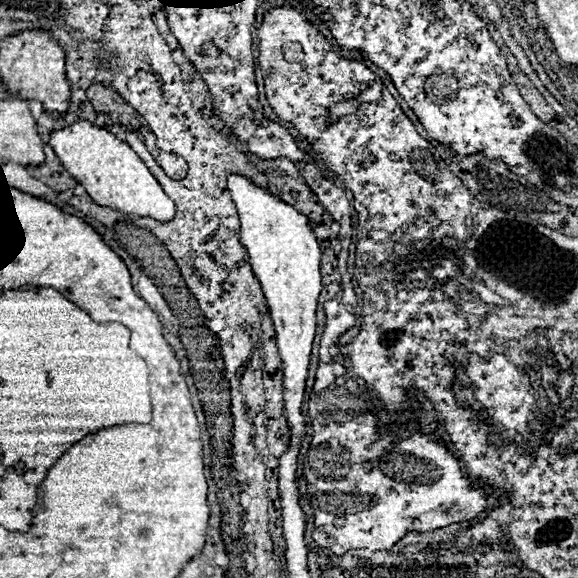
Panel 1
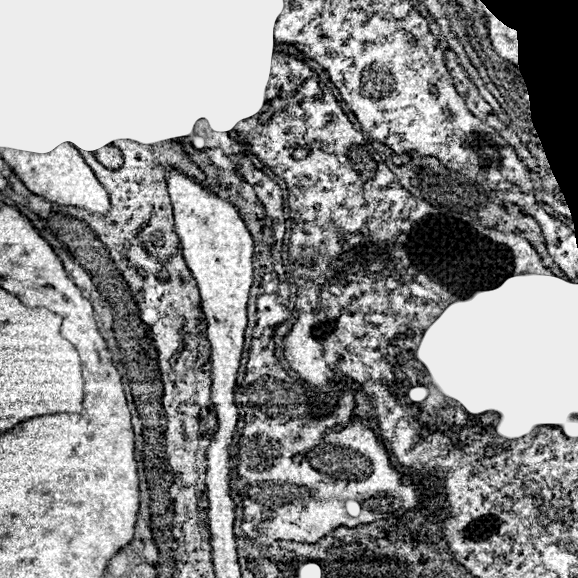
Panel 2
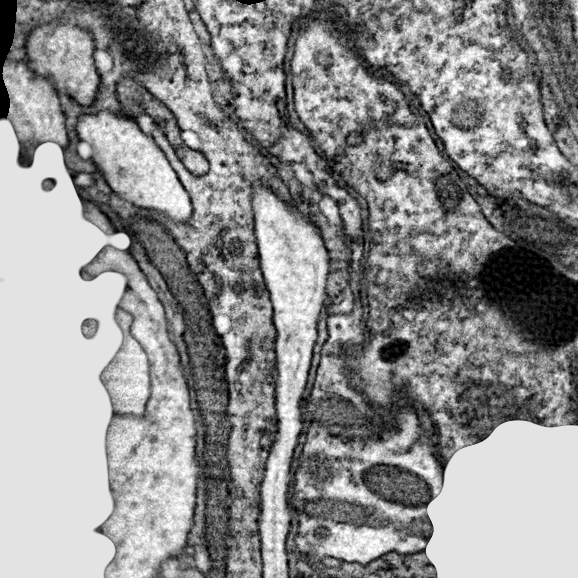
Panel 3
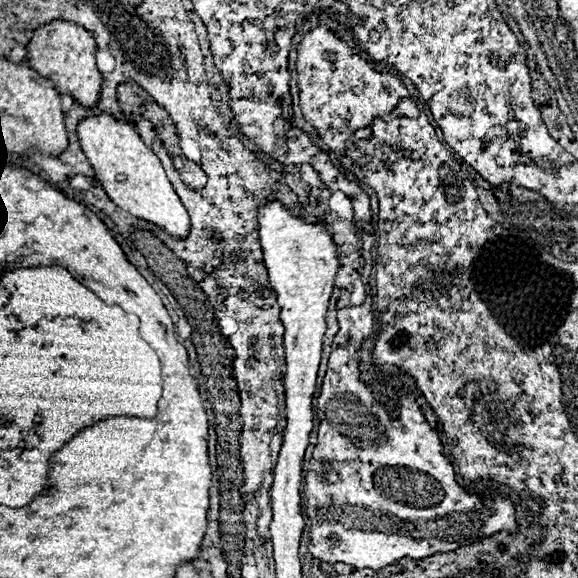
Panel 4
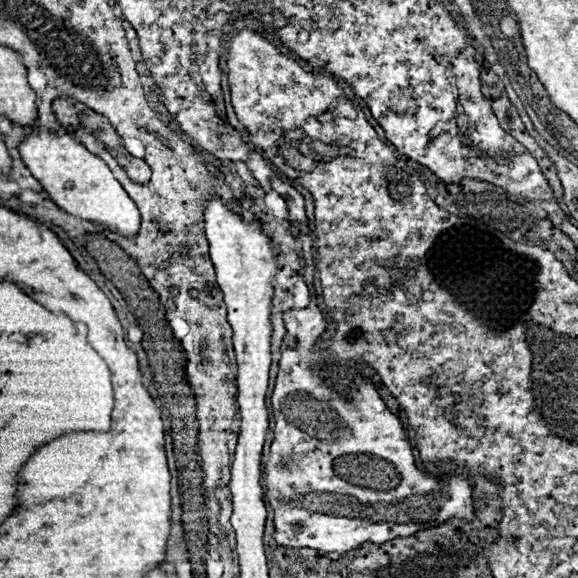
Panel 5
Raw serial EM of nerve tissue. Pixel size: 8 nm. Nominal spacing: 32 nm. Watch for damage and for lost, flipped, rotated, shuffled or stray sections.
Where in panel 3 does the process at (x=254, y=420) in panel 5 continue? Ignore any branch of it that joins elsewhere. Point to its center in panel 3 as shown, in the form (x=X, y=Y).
(x=295, y=265)

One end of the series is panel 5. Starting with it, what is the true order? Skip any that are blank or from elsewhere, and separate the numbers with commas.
5, 4, 3, 2, 1

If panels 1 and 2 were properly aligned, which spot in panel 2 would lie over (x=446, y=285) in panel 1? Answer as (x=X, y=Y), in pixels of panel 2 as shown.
(x=378, y=279)

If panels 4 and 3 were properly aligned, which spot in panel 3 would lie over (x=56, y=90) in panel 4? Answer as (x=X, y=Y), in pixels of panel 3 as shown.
(x=53, y=93)

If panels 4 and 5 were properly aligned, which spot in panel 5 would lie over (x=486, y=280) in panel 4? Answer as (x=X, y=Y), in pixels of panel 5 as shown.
(x=446, y=269)

